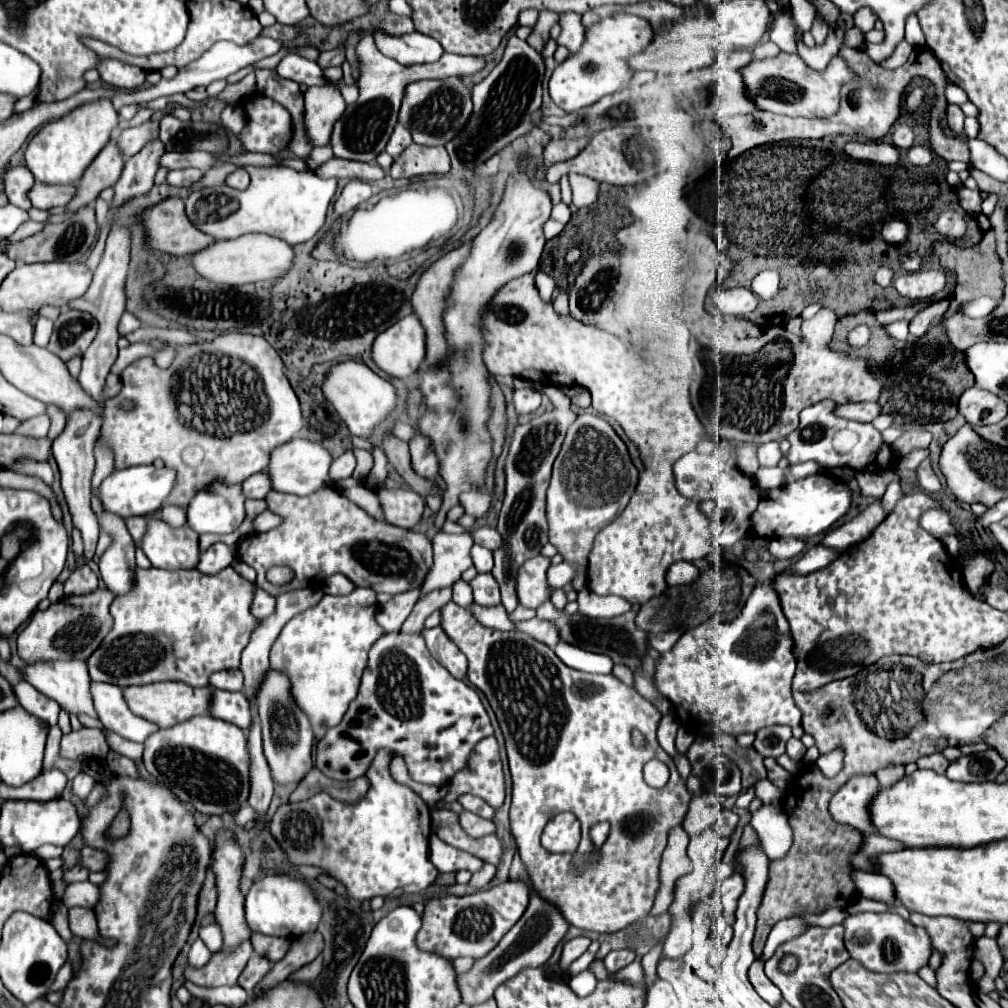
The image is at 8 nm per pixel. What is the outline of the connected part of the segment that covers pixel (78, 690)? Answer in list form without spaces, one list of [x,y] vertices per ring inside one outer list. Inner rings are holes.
[[[38,661],[32,665],[26,665],[24,669],[24,679],[34,685],[40,693],[44,693],[46,697],[54,699],[68,715],[90,715],[94,713],[92,709],[92,701],[90,701],[90,677],[88,677],[88,669],[84,661]]]

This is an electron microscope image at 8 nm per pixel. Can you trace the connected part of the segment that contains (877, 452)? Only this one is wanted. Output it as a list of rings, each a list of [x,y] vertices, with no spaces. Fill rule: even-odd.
[[[822,401],[812,407],[806,407],[800,413],[800,425],[796,431],[788,435],[790,441],[790,451],[786,459],[790,465],[804,463],[804,461],[818,461],[824,469],[834,469],[834,467],[850,467],[858,471],[882,471],[888,469],[894,453],[886,441],[882,441],[880,431],[876,431],[870,423],[858,423],[858,421],[848,421],[840,419],[832,413],[836,405],[832,401]]]

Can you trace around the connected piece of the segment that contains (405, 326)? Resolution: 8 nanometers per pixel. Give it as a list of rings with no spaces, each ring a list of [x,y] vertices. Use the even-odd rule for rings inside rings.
[[[406,315],[390,325],[390,329],[382,331],[374,339],[370,351],[376,367],[400,381],[412,377],[420,369],[424,355],[424,329],[418,325],[414,315]]]

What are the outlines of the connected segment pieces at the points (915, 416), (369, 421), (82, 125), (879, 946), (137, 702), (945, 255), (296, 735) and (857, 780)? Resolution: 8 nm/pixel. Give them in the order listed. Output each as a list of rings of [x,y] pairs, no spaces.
[[[862,311],[860,319],[870,329],[870,341],[860,349],[860,355],[870,363],[872,373],[884,383],[878,405],[880,411],[892,415],[896,425],[908,423],[934,423],[948,421],[958,413],[958,397],[962,391],[974,385],[974,377],[962,361],[962,351],[952,351],[946,333],[942,329],[932,329],[924,337],[914,341],[894,341],[874,319],[870,311]]]
[[[342,361],[332,365],[322,381],[322,393],[324,393],[324,399],[332,403],[340,419],[346,423],[350,433],[364,439],[372,433],[374,425],[378,425],[380,421],[392,415],[394,403],[396,403],[394,387],[386,379],[370,371],[364,363],[358,363],[358,361]]]
[[[108,97],[84,103],[64,117],[52,119],[30,139],[26,149],[26,167],[38,181],[48,181],[52,185],[76,185],[86,165],[90,165],[90,161],[94,161],[94,157],[110,141],[112,129],[118,127],[118,119],[118,111],[114,109],[112,101],[108,101]]]
[[[856,913],[844,919],[844,945],[852,959],[862,961],[866,969],[878,973],[894,973],[894,971],[910,971],[916,973],[920,967],[928,963],[930,957],[930,937],[926,929],[912,925],[896,913]]]
[[[164,681],[164,683],[150,683],[150,685],[130,685],[122,689],[128,709],[146,719],[156,723],[158,727],[172,727],[180,721],[186,721],[194,715],[204,715],[208,713],[210,707],[210,687],[202,687],[202,689],[194,689],[186,683],[176,683],[176,681]]]
[[[988,233],[986,239],[978,247],[972,247],[972,249],[954,247],[952,243],[948,243],[944,239],[934,241],[932,243],[932,253],[938,259],[944,259],[942,267],[946,267],[946,269],[950,269],[958,275],[958,285],[956,285],[956,291],[954,291],[954,305],[958,305],[962,301],[968,301],[968,299],[976,299],[980,295],[1002,297],[1004,281],[998,273],[998,259],[994,255],[994,233]]]
[[[268,671],[266,685],[258,691],[258,715],[262,723],[262,739],[264,739],[264,755],[270,765],[274,785],[290,785],[300,783],[306,773],[312,769],[312,743],[314,733],[310,729],[308,717],[290,701],[288,681],[278,671]]]
[[[856,775],[848,779],[844,787],[830,801],[832,819],[874,833],[874,829],[868,823],[870,817],[866,817],[864,801],[870,801],[870,797],[874,797],[878,789],[880,785],[874,775]]]

